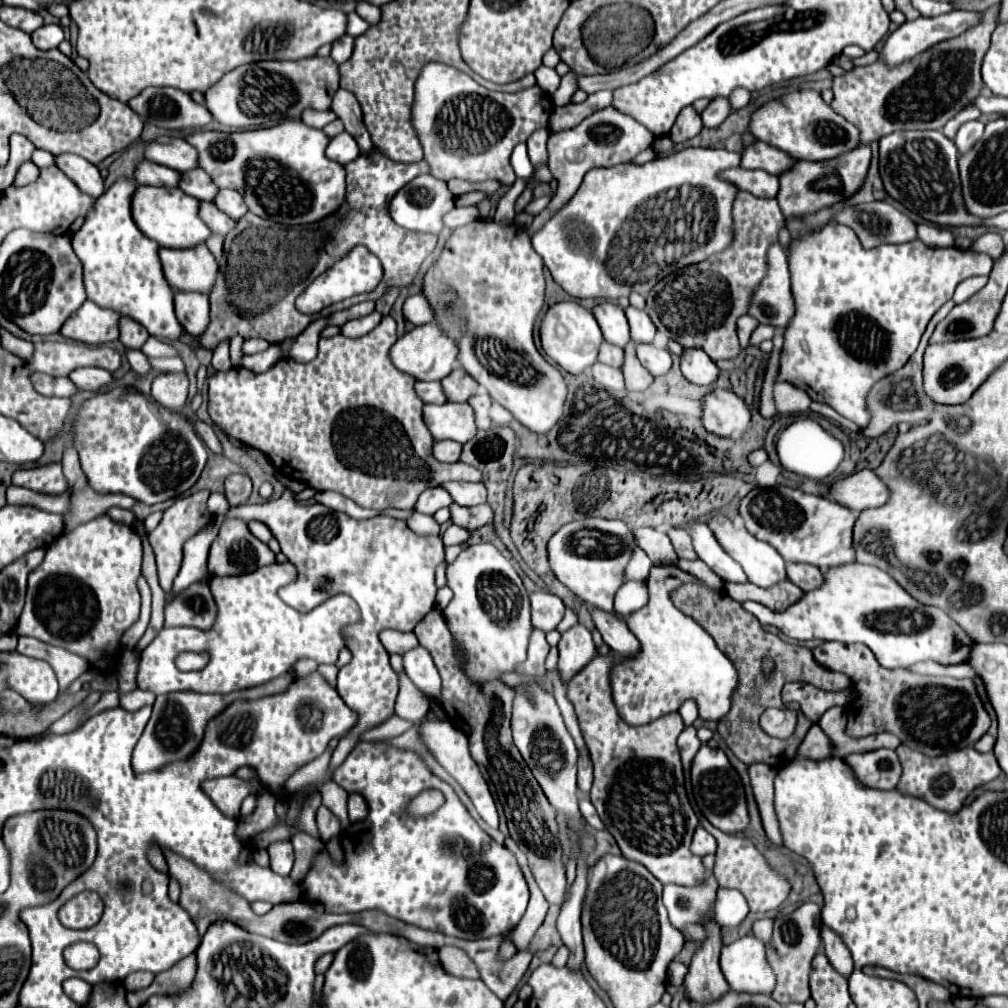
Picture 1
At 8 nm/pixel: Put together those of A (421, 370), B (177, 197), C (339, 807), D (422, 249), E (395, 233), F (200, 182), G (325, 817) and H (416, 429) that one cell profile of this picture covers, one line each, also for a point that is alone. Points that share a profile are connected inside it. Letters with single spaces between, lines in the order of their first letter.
A
B
C
D E
F
G
H

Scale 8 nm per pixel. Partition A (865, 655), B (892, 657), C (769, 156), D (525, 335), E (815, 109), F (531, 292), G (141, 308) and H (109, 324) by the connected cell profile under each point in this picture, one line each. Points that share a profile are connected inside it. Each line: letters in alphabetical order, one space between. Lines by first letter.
A
B
C
D F
E
G
H

